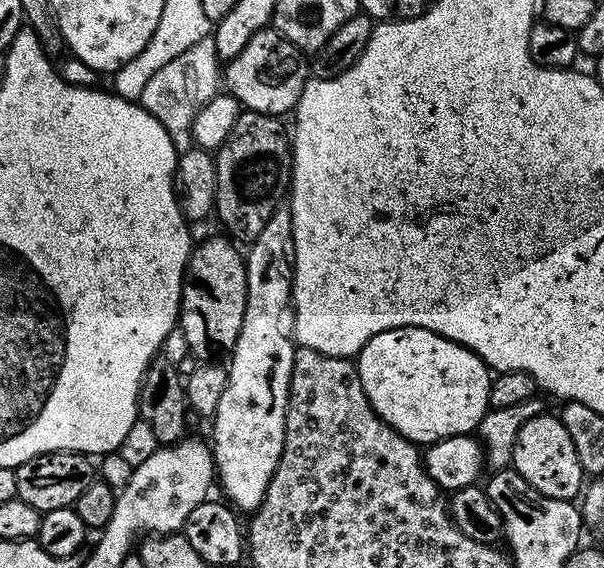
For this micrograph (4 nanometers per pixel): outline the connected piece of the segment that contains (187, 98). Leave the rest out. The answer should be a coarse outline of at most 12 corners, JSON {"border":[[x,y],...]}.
{"border":[[210,34],[147,82],[139,103],[178,155],[194,147],[194,118],[218,95]]}

